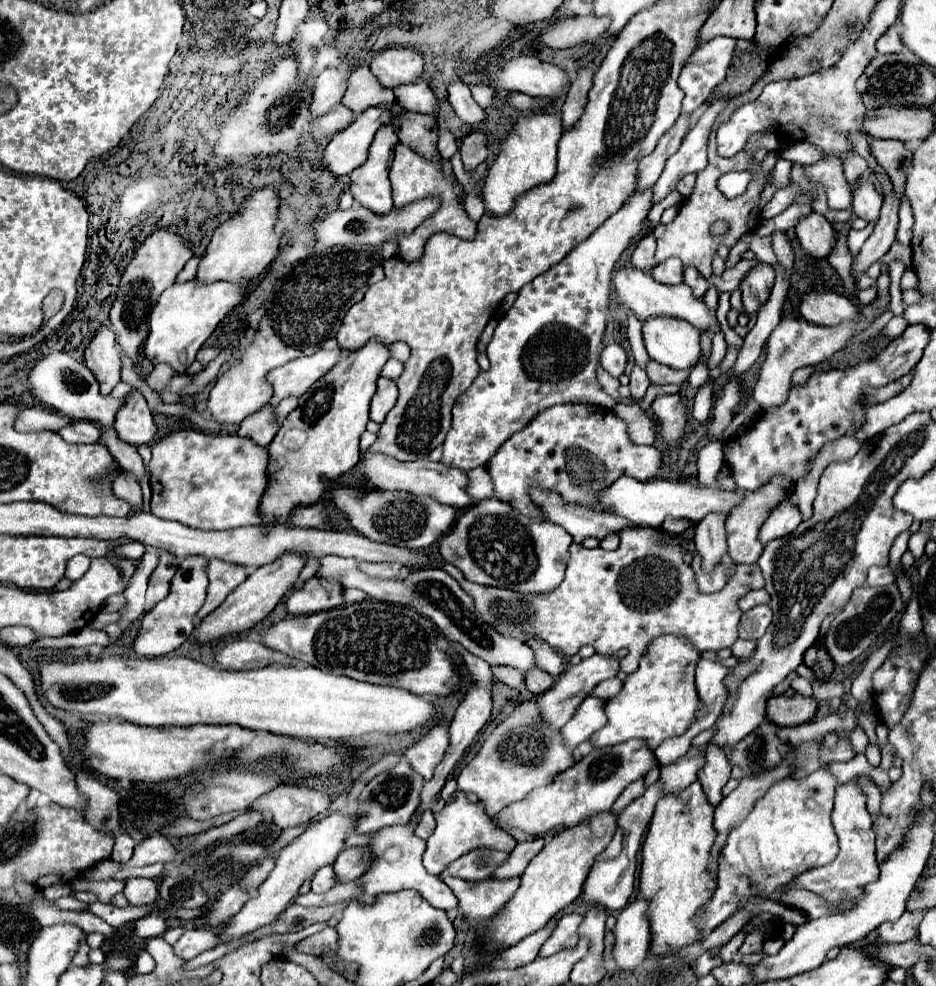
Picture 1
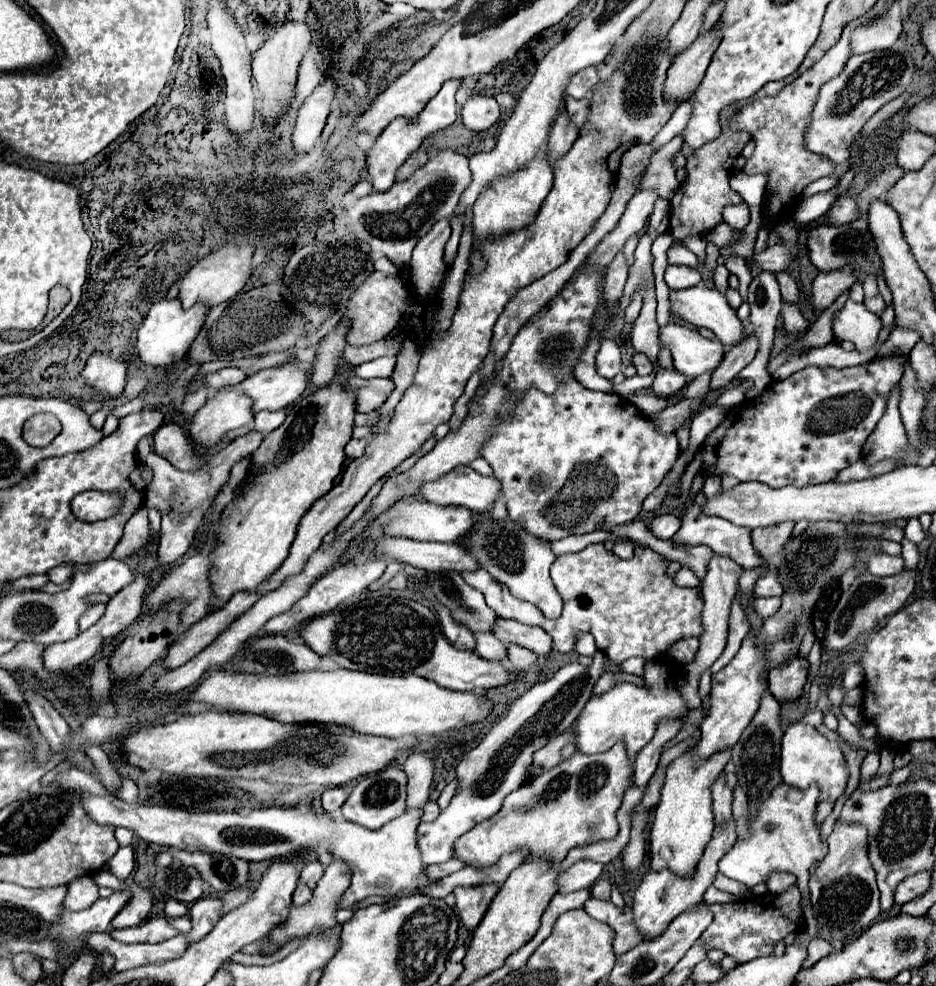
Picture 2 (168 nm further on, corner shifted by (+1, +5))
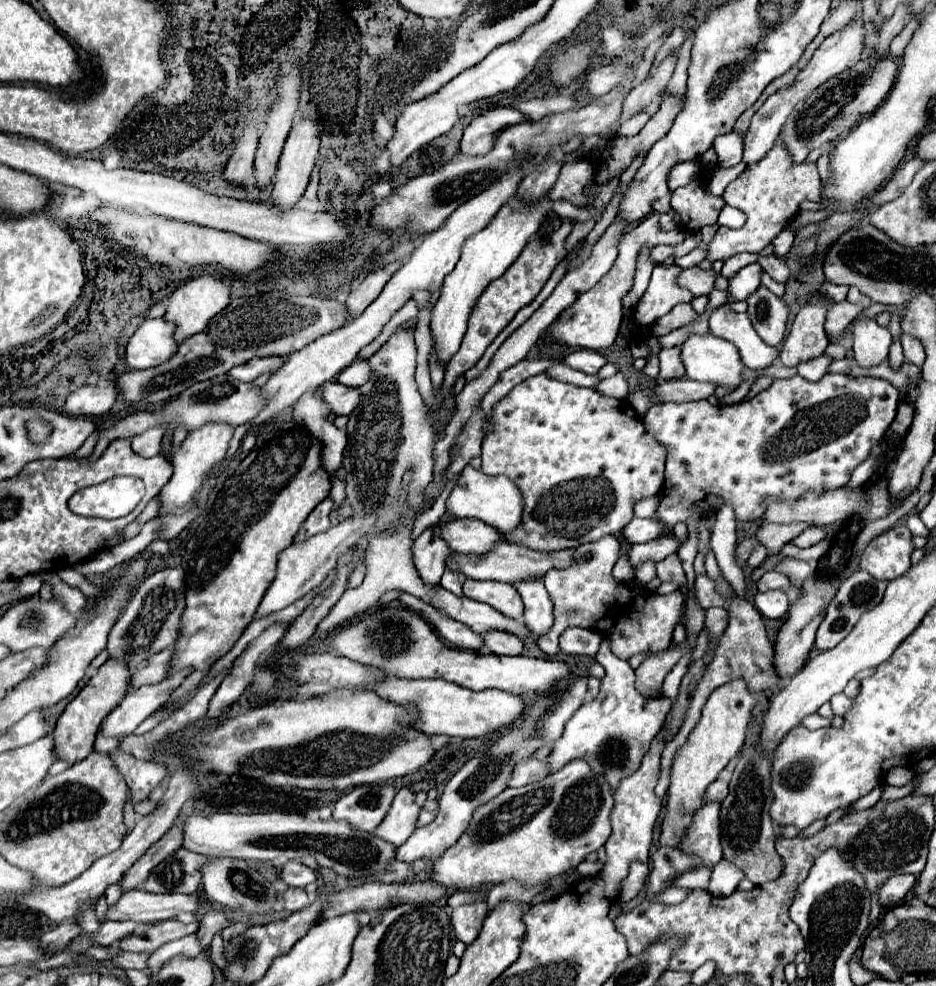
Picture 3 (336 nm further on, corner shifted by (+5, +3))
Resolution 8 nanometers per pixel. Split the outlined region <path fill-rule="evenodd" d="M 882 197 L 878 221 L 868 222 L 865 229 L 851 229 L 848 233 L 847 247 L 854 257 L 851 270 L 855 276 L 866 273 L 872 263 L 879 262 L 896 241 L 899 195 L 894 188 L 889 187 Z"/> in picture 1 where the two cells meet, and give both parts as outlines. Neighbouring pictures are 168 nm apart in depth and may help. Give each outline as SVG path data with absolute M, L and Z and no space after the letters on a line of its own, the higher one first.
M889 187L888 192L884 192L882 197L883 204L880 205L878 221L875 222L876 225L870 237L864 242L863 248L853 258L851 270L855 276L866 273L872 263L879 262L896 241L899 195L894 188Z
M868 222L867 227L865 229L860 229L858 231L855 231L854 229L851 229L848 233L847 237L847 247L850 250L850 253L853 257L856 257L859 253L859 251L863 248L864 242L870 237L874 226L876 225L875 222Z

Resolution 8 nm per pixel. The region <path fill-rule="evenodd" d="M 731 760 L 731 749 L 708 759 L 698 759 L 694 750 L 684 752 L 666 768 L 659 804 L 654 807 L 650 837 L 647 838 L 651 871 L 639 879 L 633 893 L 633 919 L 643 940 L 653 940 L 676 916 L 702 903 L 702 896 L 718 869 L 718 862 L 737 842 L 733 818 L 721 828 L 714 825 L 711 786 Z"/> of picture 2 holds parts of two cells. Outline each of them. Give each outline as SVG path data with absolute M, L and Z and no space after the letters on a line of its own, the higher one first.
M731 749L722 750L708 759L698 759L694 750L684 752L666 768L659 804L654 807L650 837L647 838L651 870L669 868L677 876L692 874L714 829L711 786L731 760Z
M733 818L729 823L721 828L716 828L713 831L710 842L706 845L704 853L693 869L692 874L688 876L677 876L669 868L663 870L651 870L639 879L639 885L633 893L633 919L638 931L640 931L643 940L653 940L660 936L664 930L668 928L670 922L676 919L676 916L683 914L694 906L702 903L702 896L710 885L713 885L714 877L718 869L718 862L737 842L735 831L735 823Z

